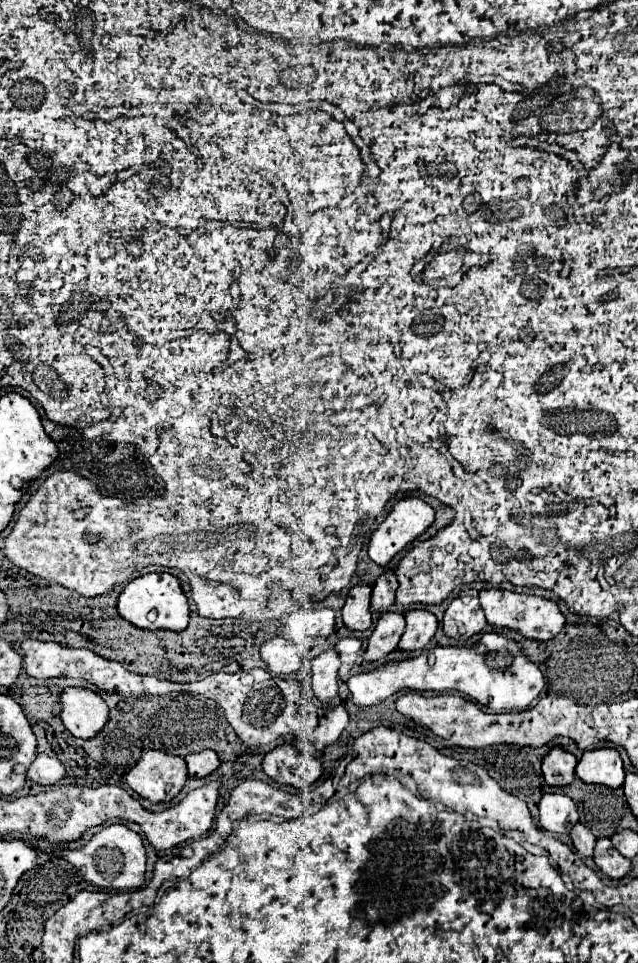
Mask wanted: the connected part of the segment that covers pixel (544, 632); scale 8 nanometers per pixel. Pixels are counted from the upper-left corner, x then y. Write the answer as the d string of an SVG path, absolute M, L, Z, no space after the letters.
M490 588L490 590L480 590L480 606L486 614L488 624L520 630L526 638L532 638L532 640L546 642L546 640L554 638L564 628L564 614L560 612L558 604L554 600L548 600L542 596Z

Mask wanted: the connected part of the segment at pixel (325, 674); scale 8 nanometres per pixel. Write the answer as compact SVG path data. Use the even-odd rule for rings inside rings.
M326 650L312 658L312 684L314 694L322 702L330 702L338 692L338 668L340 658L336 650Z

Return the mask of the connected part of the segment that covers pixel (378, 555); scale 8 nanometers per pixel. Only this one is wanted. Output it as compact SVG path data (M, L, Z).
M400 498L382 524L372 532L368 542L368 556L386 566L402 548L416 540L434 520L434 510L422 498Z

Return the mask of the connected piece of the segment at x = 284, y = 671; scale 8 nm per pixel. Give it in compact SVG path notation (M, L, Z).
M274 636L274 638L264 640L264 644L260 646L260 656L268 664L270 672L274 672L278 676L294 674L302 666L302 658L298 656L294 642L286 640L282 636Z

